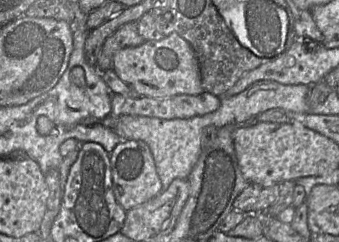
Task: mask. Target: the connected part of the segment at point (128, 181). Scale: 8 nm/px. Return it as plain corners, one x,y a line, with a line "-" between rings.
138,140
121,141
110,153
110,164
115,199
126,212
162,192
162,183
156,171
152,152
145,142

